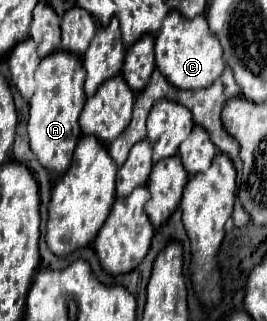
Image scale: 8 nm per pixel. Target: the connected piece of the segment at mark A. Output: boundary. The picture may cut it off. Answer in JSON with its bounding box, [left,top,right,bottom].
[28,51,84,173]

